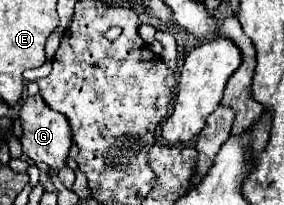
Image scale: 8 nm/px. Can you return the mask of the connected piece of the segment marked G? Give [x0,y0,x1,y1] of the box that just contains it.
[19,93,73,171]

